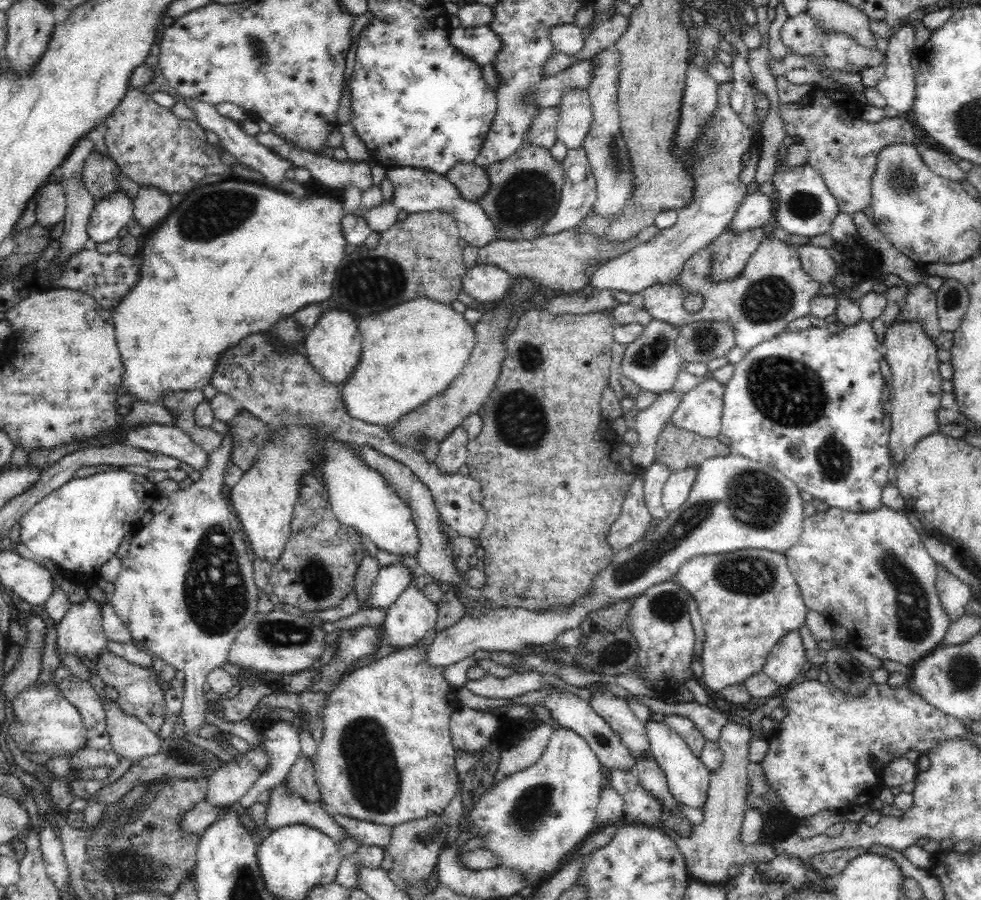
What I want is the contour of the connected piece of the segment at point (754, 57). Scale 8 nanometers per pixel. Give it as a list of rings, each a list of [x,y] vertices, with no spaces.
[[[762,6],[756,10],[758,14],[758,30],[760,30],[760,36],[762,36],[762,44],[758,50],[750,50],[750,60],[748,60],[748,66],[752,68],[752,74],[756,76],[756,82],[758,82],[758,92],[766,94],[768,100],[770,100],[770,110],[768,110],[768,116],[764,118],[764,126],[762,126],[762,136],[764,136],[764,150],[762,150],[762,156],[756,164],[756,174],[754,174],[754,184],[756,186],[762,186],[766,182],[770,182],[772,174],[776,172],[776,152],[780,148],[780,144],[784,144],[784,140],[788,138],[788,124],[782,120],[782,106],[780,106],[780,100],[778,100],[778,82],[774,80],[774,76],[768,72],[766,68],[766,62],[772,58],[770,50],[768,50],[768,40],[770,40],[770,20],[768,20],[768,8]]]

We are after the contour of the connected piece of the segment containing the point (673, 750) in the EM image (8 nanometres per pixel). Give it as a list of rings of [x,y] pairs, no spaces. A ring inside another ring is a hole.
[[[646,720],[644,726],[646,726],[646,734],[650,738],[650,750],[654,754],[654,760],[664,770],[664,774],[668,778],[668,790],[674,796],[674,800],[678,804],[686,804],[690,808],[702,808],[706,804],[706,800],[708,800],[708,784],[710,784],[712,772],[690,750],[686,740],[680,734],[676,734],[672,728],[668,728],[666,722],[662,722],[662,720],[660,722]]]

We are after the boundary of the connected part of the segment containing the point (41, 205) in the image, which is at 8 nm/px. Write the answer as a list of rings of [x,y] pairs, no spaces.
[[[62,182],[56,184],[48,184],[46,188],[42,188],[42,194],[38,198],[38,208],[36,208],[36,222],[40,226],[46,228],[62,228],[64,216],[66,216],[66,190],[62,186]]]

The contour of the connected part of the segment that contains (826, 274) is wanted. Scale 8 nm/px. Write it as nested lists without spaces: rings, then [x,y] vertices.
[[[812,244],[798,246],[798,258],[800,258],[802,270],[820,284],[822,282],[828,284],[836,276],[836,264],[826,248],[818,248]]]

